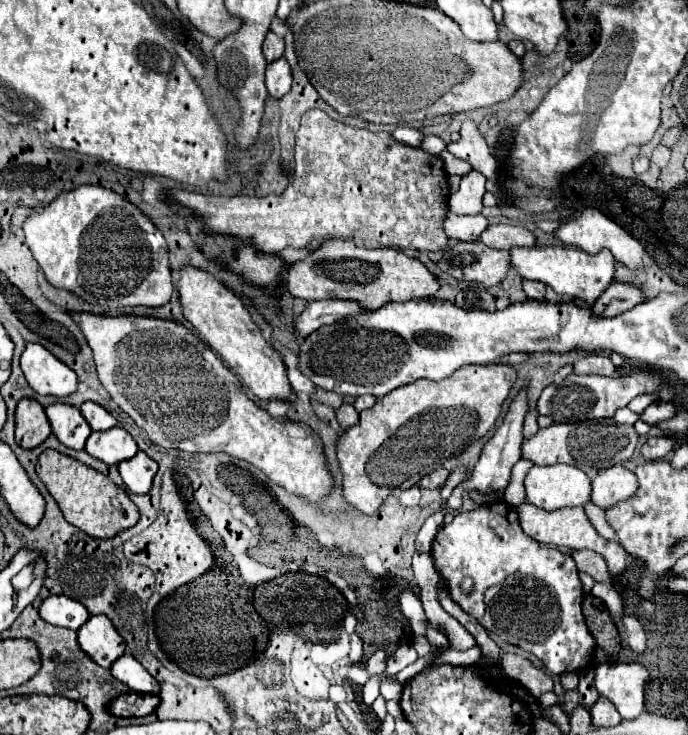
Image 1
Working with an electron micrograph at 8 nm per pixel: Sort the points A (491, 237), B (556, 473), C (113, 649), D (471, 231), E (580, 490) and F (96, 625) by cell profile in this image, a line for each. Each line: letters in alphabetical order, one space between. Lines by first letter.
A
B E
C F
D

